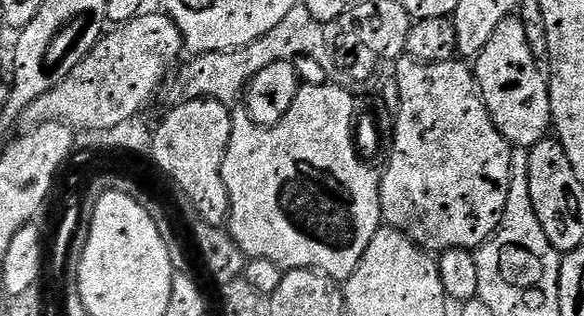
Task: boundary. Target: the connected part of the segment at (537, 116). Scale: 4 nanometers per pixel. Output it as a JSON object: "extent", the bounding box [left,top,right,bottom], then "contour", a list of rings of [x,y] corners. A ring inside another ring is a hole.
{"extent":[472,17,552,149],"contour":[[[511,17],[496,25],[488,45],[478,55],[472,70],[478,81],[478,92],[494,122],[495,132],[518,149],[529,149],[547,138],[552,131],[550,118],[550,84],[538,68],[539,56],[528,45],[521,18]]]}

